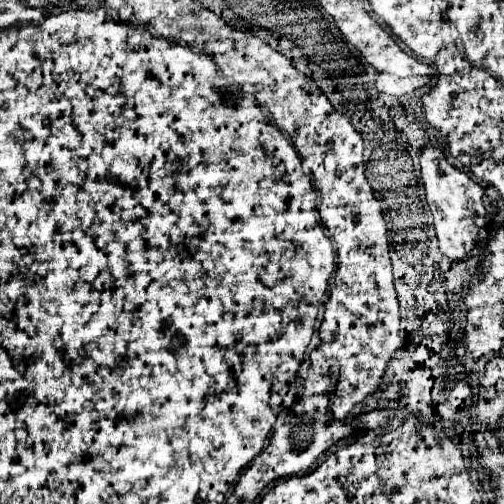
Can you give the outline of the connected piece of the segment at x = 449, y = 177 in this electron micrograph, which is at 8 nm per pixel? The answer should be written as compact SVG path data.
M426 145L420 155L422 167L422 183L426 187L426 201L434 215L434 229L438 237L438 247L442 255L450 259L450 263L460 263L470 257L470 251L478 243L478 233L486 225L486 209L482 203L484 189L476 181L472 181L466 173L452 167L442 149Z

